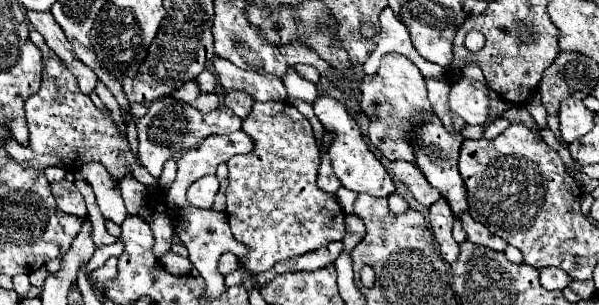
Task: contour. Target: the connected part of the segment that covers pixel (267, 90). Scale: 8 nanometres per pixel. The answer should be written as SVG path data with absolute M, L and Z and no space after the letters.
M214 57L212 67L214 67L214 73L222 87L222 95L226 95L230 91L244 91L244 93L252 95L255 101L287 100L287 89L280 77L254 73L254 71L242 71L240 67L236 67L230 61L220 59L220 57Z

